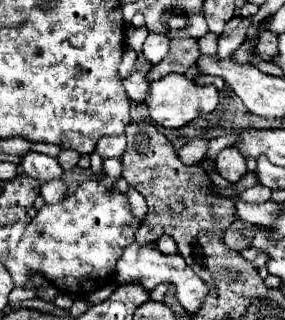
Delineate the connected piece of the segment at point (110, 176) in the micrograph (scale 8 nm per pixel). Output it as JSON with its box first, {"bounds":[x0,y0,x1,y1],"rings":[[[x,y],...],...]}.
{"bounds":[99,156,123,186],"rings":[[[121,156],[103,160],[103,172],[105,172],[105,176],[101,176],[101,178],[99,178],[99,182],[101,182],[101,184],[105,184],[105,186],[113,186],[113,184],[115,184],[115,180],[121,176],[121,170],[123,170]]]}

